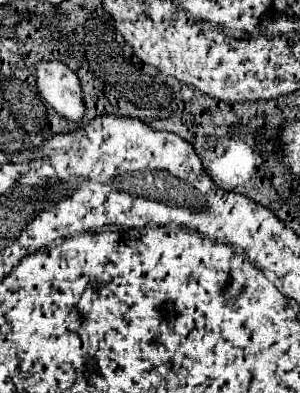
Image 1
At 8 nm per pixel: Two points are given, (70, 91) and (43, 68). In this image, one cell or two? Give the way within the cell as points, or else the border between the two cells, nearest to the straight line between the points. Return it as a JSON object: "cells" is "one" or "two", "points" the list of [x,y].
{"cells":"one","points":[[45,81]]}

